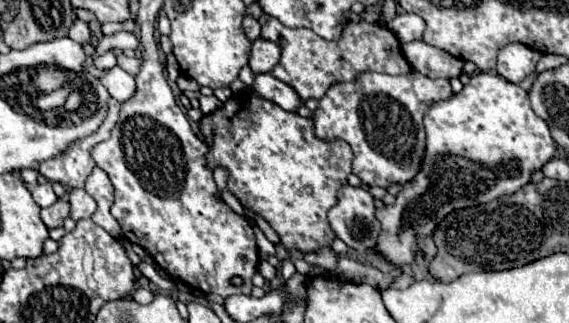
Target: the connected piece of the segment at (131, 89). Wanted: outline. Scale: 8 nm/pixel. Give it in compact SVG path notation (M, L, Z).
M113 67L105 77L101 77L101 83L107 87L111 97L119 103L129 101L129 97L133 97L135 93L135 77L123 71L121 67Z

